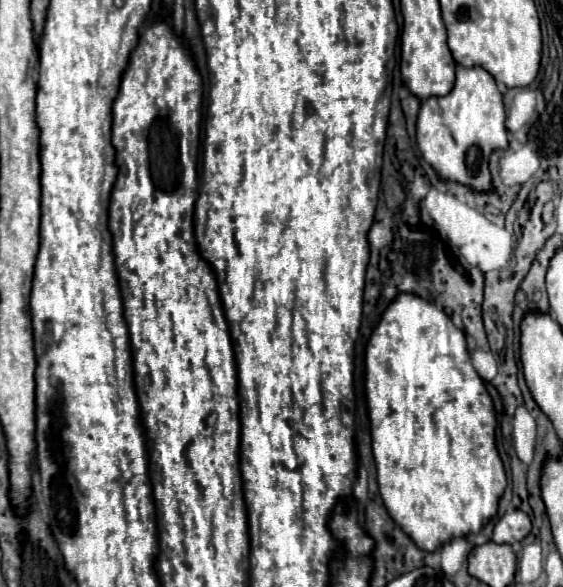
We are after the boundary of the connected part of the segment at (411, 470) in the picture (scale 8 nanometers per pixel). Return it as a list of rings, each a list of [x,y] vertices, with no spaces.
[[[401,293],[383,313],[381,321],[377,323],[377,327],[373,329],[373,335],[369,339],[367,345],[367,353],[365,353],[365,391],[367,391],[367,405],[369,405],[369,419],[371,419],[371,437],[373,437],[373,455],[375,455],[375,465],[377,465],[377,483],[379,483],[379,491],[383,497],[383,503],[391,515],[391,519],[415,541],[415,545],[419,545],[419,549],[423,551],[435,551],[439,549],[443,543],[455,539],[455,537],[467,537],[471,533],[479,533],[483,529],[485,523],[489,523],[489,519],[497,513],[497,505],[499,505],[499,497],[505,491],[507,485],[507,477],[505,477],[505,469],[503,469],[503,461],[499,457],[497,445],[495,445],[495,411],[493,411],[493,401],[491,395],[487,393],[483,379],[479,377],[479,373],[473,367],[471,355],[467,351],[467,343],[465,343],[465,333],[461,329],[457,329],[451,319],[445,315],[443,309],[435,307],[435,303],[429,303],[417,295],[411,293]]]

